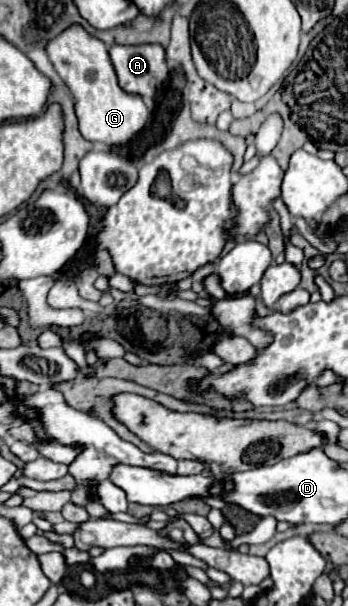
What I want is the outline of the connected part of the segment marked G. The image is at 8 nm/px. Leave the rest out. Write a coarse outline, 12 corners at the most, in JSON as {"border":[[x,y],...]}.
{"border":[[81,25],[45,53],[75,97],[79,131],[109,147],[149,123],[107,45]]}

